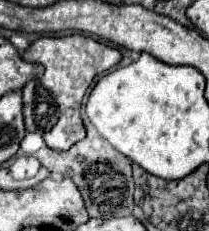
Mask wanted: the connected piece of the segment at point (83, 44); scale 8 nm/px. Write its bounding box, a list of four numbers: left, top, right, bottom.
[23,34,121,150]

